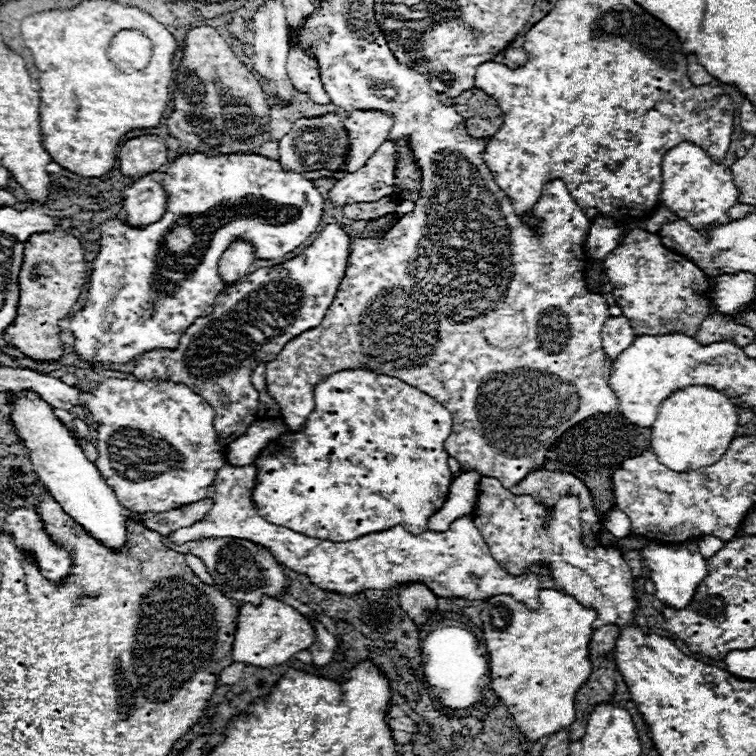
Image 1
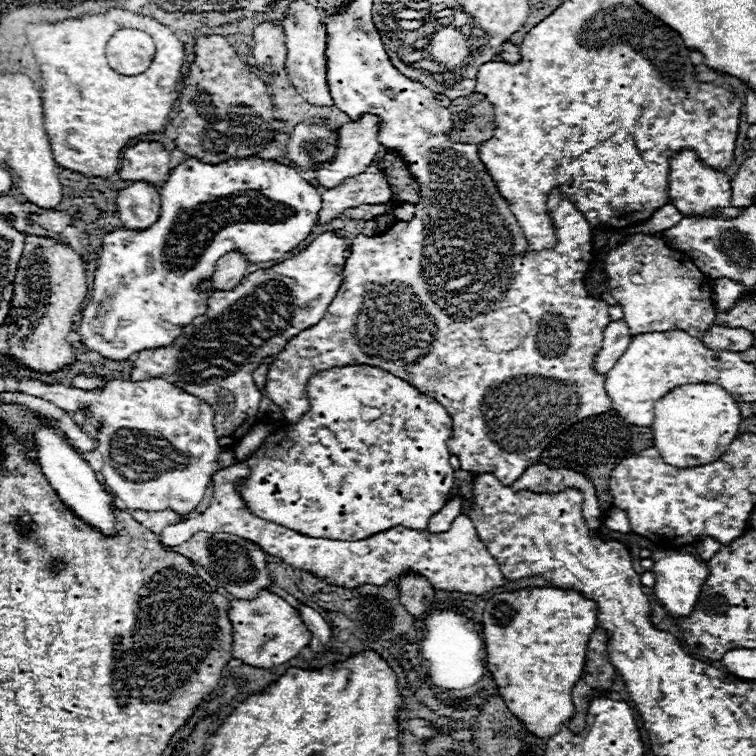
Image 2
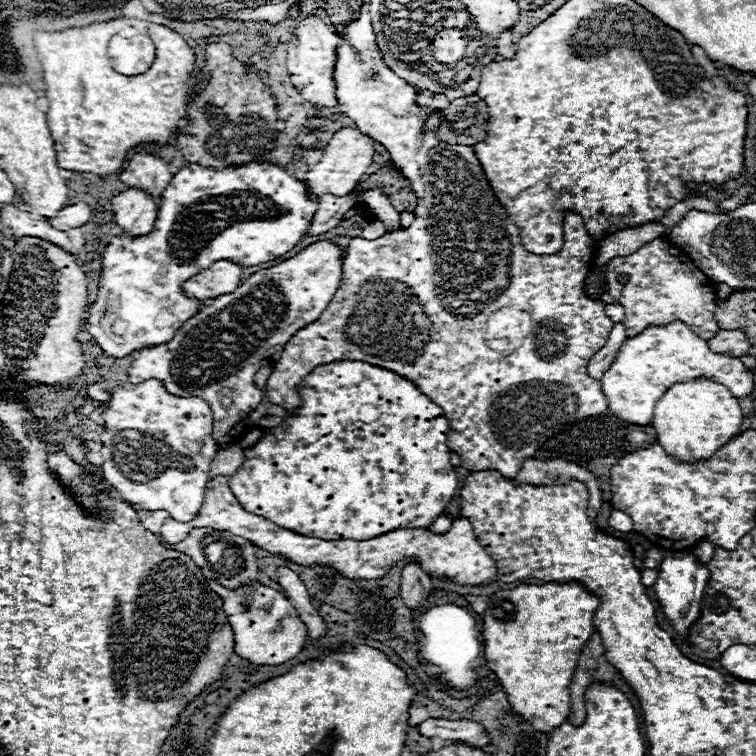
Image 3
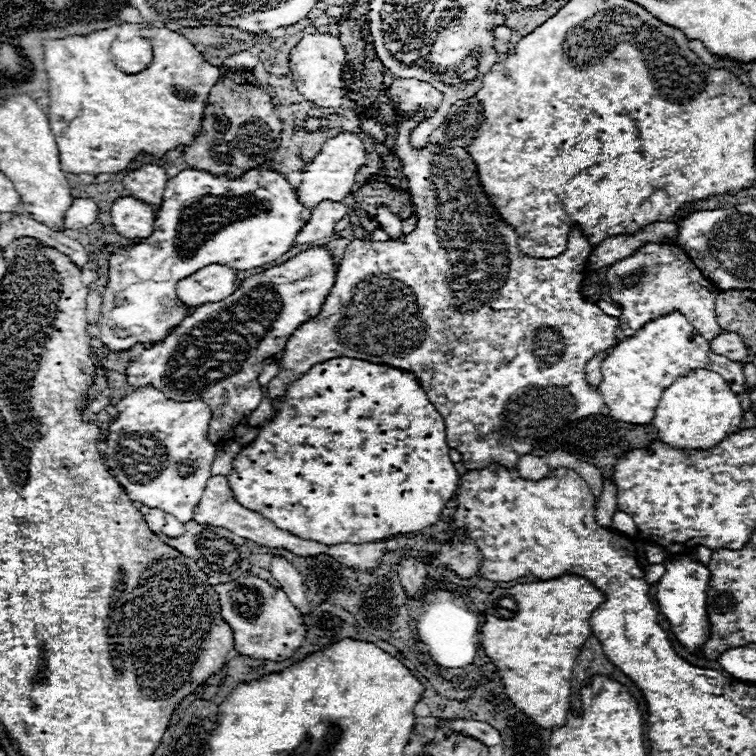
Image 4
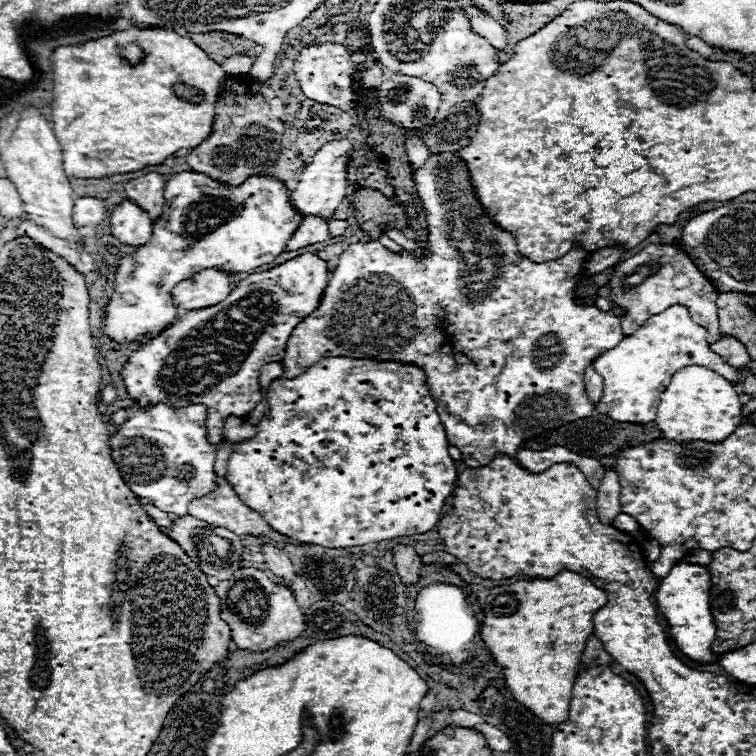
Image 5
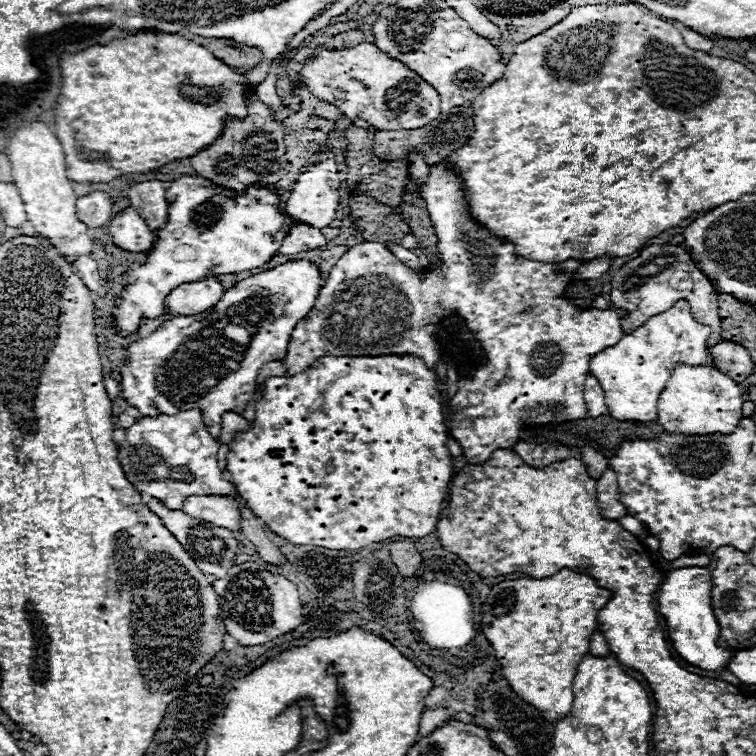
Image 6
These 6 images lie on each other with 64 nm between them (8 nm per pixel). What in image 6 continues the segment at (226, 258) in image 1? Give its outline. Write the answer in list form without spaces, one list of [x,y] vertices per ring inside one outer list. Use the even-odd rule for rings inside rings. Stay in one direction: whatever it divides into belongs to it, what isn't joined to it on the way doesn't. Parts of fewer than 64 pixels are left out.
[[[206,276],[196,282],[184,282],[166,296],[166,306],[172,316],[200,314],[212,308],[222,296],[224,286],[216,276]]]

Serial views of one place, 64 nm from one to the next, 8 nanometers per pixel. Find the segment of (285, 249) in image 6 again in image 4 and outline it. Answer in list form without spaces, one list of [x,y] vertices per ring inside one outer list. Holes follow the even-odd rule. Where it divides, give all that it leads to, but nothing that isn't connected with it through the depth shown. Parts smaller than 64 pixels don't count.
[[[320,202],[320,206],[316,206],[316,210],[312,212],[308,224],[296,236],[296,244],[306,244],[332,236],[336,222],[342,220],[346,210],[348,208],[342,202]]]

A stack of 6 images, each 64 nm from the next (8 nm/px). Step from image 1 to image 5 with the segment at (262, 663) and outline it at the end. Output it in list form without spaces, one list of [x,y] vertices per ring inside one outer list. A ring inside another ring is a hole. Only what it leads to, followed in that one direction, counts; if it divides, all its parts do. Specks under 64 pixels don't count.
[[[240,568],[230,580],[218,582],[214,590],[220,598],[222,618],[228,622],[232,640],[240,650],[272,650],[282,642],[294,642],[304,632],[304,614],[292,592],[284,584],[270,582],[262,570]]]

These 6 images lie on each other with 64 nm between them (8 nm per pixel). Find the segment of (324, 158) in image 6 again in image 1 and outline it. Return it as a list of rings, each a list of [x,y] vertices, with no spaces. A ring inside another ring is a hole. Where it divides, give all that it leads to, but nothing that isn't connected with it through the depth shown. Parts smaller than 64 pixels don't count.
[[[356,110],[350,112],[344,120],[348,136],[350,136],[350,154],[344,172],[338,172],[340,180],[348,172],[356,172],[364,166],[364,162],[388,140],[388,134],[394,126],[394,118],[380,110]]]

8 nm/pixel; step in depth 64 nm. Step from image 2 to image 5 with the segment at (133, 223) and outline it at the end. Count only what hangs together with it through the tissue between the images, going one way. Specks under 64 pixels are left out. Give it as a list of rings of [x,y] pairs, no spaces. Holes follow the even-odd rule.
[[[130,200],[120,202],[112,210],[110,226],[112,234],[124,244],[142,246],[152,238],[152,220],[144,210],[140,210],[140,206],[132,204]]]

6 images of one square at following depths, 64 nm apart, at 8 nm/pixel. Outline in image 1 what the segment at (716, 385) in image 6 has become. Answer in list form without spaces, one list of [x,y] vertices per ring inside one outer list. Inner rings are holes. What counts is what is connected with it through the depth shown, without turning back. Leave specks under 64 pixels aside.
[[[688,386],[674,392],[658,406],[658,416],[652,424],[652,452],[676,472],[698,470],[718,462],[728,450],[738,428],[736,406],[718,390],[706,386]]]

